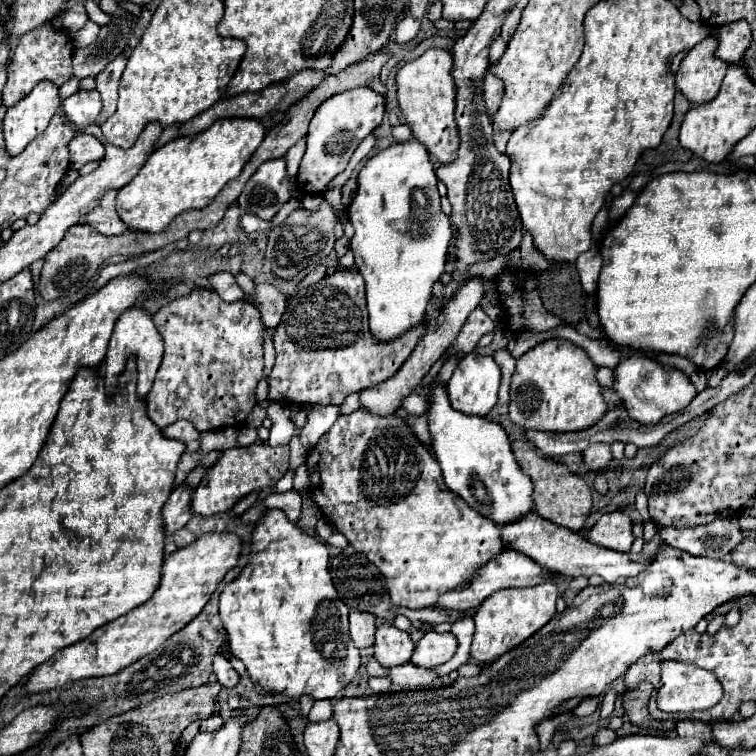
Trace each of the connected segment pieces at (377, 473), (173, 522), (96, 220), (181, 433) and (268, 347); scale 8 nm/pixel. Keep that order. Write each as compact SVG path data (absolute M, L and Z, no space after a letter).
M361 409L341 415L309 451L307 469L315 503L337 531L347 537L349 545L365 553L367 559L377 565L387 579L389 597L397 607L433 607L441 593L467 587L475 571L505 549L501 527L483 519L481 513L467 507L461 497L445 487L437 459L425 445L417 443L415 435L397 415L381 419Z
M181 483L169 497L163 519L165 519L165 531L167 535L173 535L177 529L185 527L187 521L191 519L191 489L187 483Z
M109 191L103 195L101 203L91 209L79 225L91 225L95 227L95 231L99 231L101 235L121 235L127 231L125 223L121 223L117 211L115 211L115 197L117 191Z
M177 421L177 423L169 425L167 429L163 429L161 433L167 439L177 439L177 441L183 441L183 443L191 443L191 441L199 439L199 431L189 421Z
M265 329L264 331L264 370L263 370L263 379L267 378L272 371L272 368L275 364L275 349L273 345L273 332Z

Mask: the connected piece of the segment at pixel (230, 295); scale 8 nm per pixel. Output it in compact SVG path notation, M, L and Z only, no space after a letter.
M217 273L213 277L209 277L215 293L223 299L223 301L241 301L243 299L243 291L237 285L235 277L231 273Z

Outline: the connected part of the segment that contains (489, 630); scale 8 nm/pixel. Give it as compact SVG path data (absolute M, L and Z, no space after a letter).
M541 583L541 587L525 587L493 593L479 605L473 617L475 635L471 645L471 657L483 665L493 663L513 647L521 645L525 639L535 635L555 615L557 595L559 593L555 583Z

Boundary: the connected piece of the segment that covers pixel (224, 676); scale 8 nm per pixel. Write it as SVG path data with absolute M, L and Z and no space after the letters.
M217 655L215 661L213 661L213 671L217 675L217 681L223 685L223 687L235 687L239 683L239 675L237 671L231 667L231 663L223 657L223 655Z

